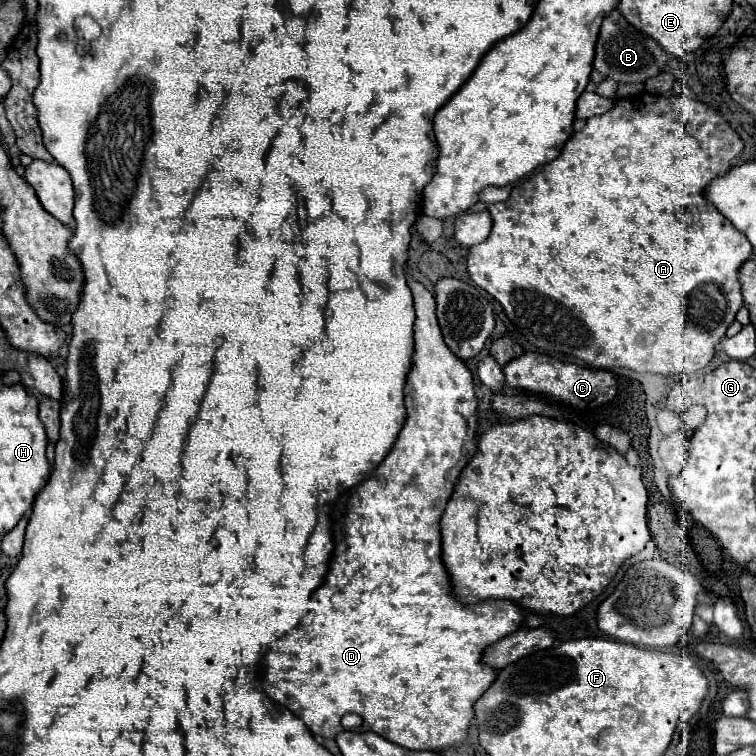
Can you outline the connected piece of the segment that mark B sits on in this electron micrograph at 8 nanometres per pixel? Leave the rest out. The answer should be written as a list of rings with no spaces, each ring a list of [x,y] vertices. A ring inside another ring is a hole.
[[[617,10],[609,12],[599,28],[599,38],[595,44],[595,60],[593,68],[601,72],[603,82],[597,86],[597,94],[605,98],[615,98],[615,82],[645,82],[651,76],[657,76],[667,66],[667,52],[663,52],[655,40],[645,36],[643,32],[637,32]]]

